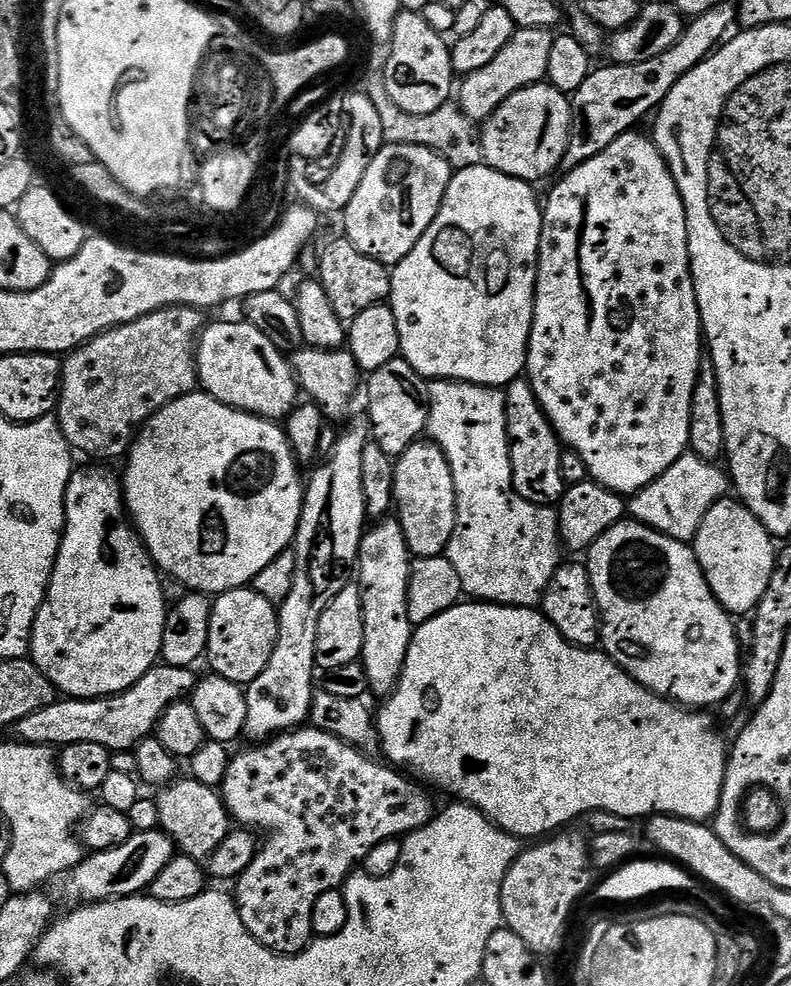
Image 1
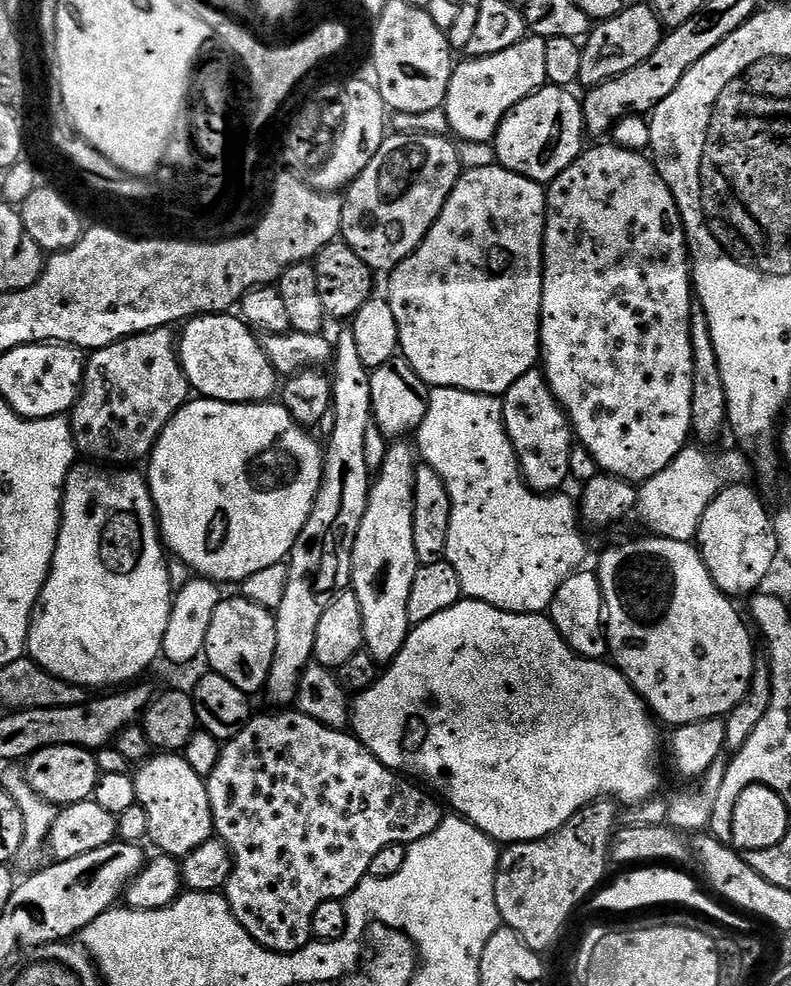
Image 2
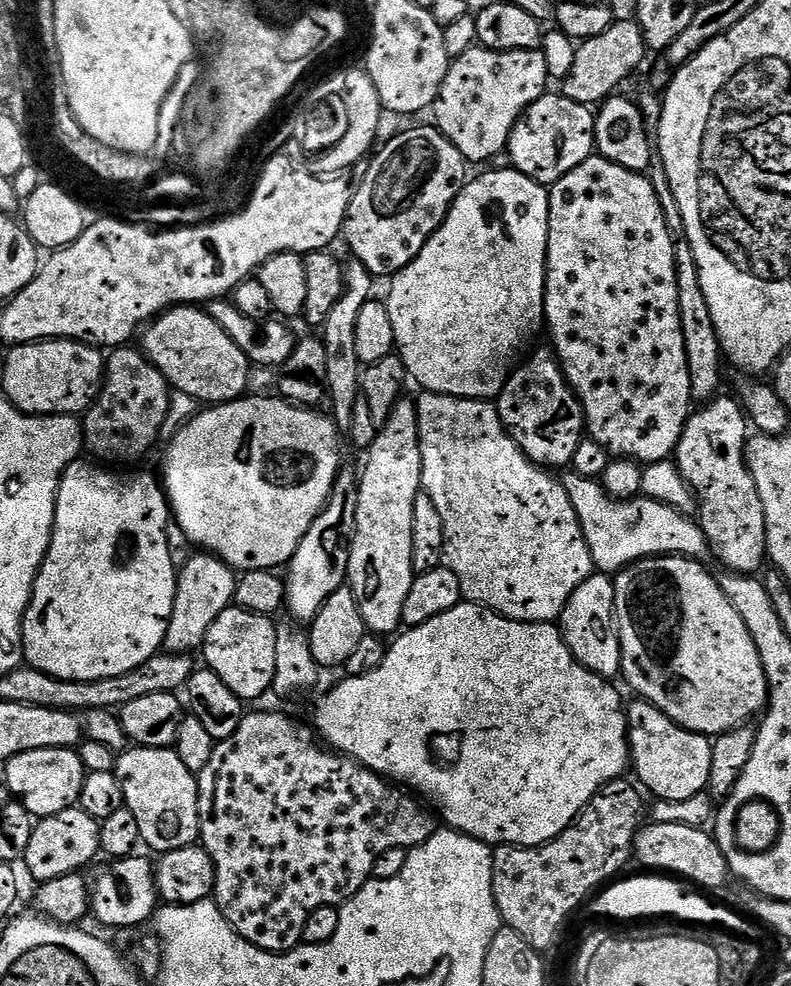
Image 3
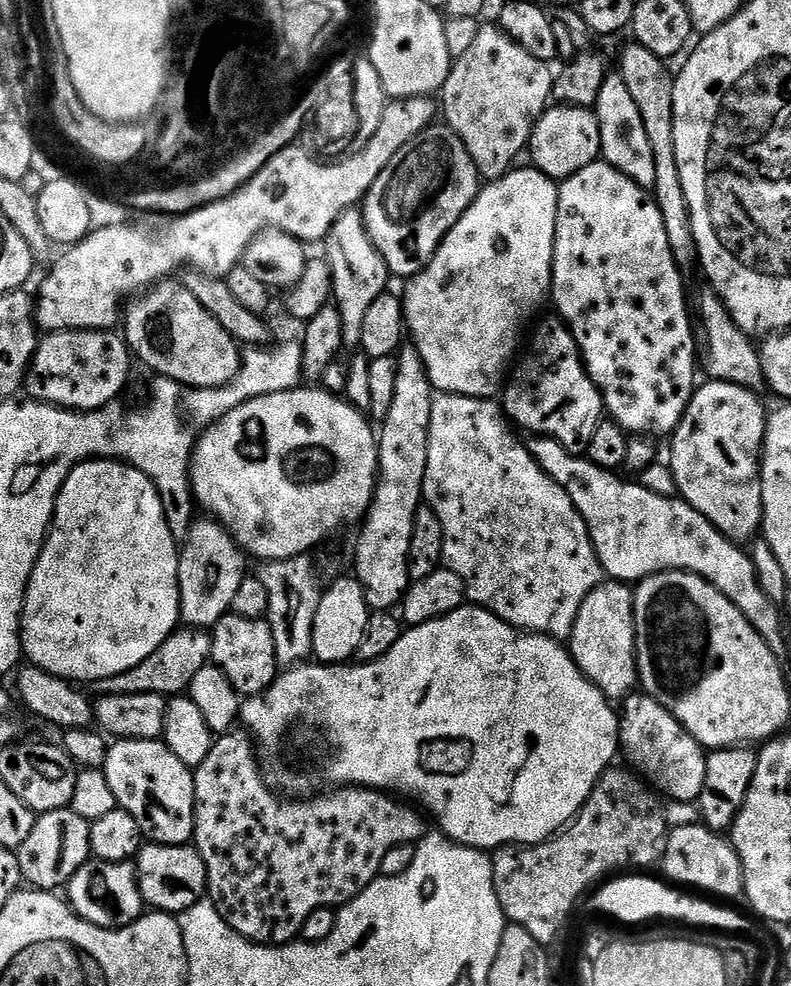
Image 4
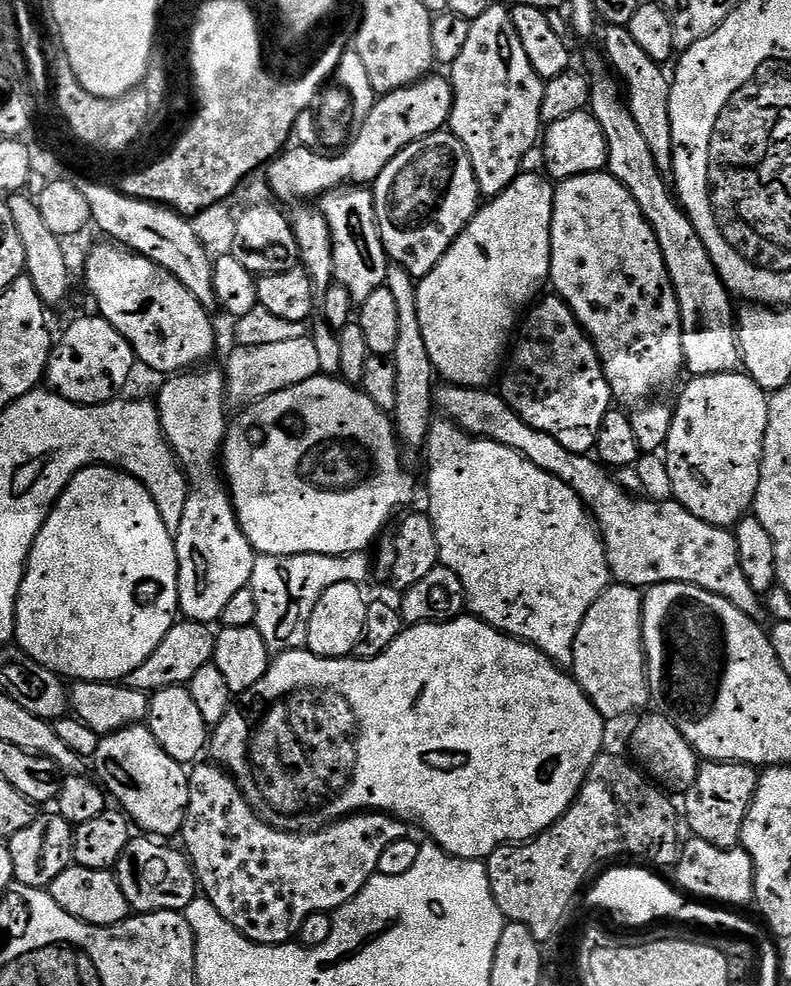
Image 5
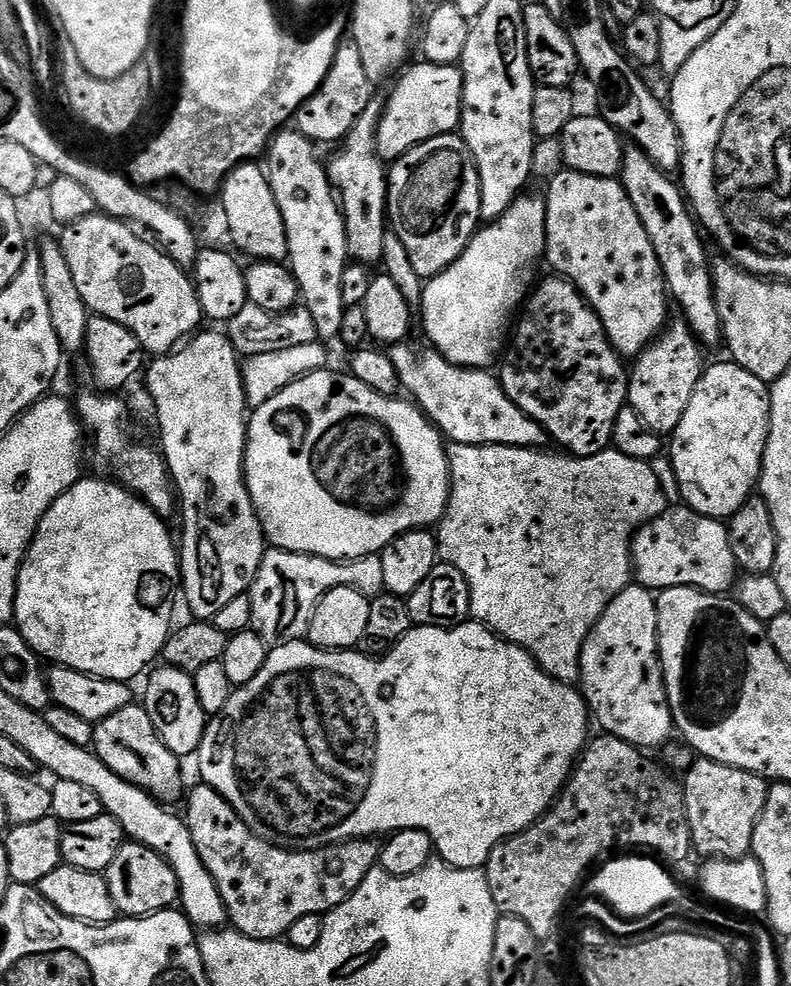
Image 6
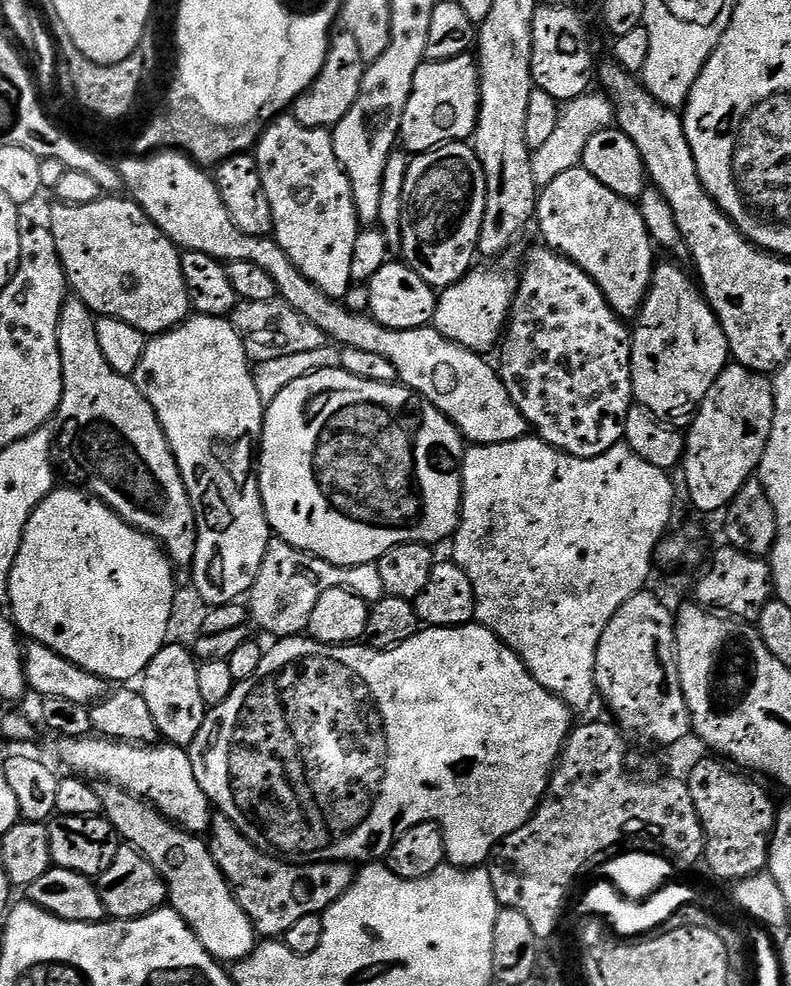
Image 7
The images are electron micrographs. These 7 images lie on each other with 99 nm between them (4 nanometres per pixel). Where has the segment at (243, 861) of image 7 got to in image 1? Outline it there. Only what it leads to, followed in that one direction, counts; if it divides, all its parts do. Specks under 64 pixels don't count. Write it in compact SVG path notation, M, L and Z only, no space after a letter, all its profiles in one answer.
M311 726L293 728L291 732L282 732L278 736L273 736L270 740L256 742L248 747L252 748L238 753L237 756L235 753L228 761L228 769L226 770L226 776L222 785L224 805L228 808L229 817L237 825L249 830L255 830L257 833L265 832L268 835L268 841L265 844L263 841L259 845L256 856L250 862L250 866L246 866L246 870L240 875L239 880L235 881L234 888L236 888L236 892L234 891L234 899L236 901L236 909L242 918L242 926L246 926L246 930L250 930L250 934L259 944L266 946L271 952L280 953L282 956L297 956L314 939L312 919L314 918L314 902L317 898L330 890L340 888L344 881L353 872L357 871L358 866L363 865L366 854L370 854L370 850L374 850L374 846L378 846L387 840L403 838L409 832L426 826L430 823L433 816L436 815L438 808L437 805L432 805L431 798L423 792L425 789L419 783L413 782L407 775L397 771L395 767L389 766L387 763L384 763L385 765L379 764L378 761L371 760L368 754L365 754L361 749L354 748L346 741Z

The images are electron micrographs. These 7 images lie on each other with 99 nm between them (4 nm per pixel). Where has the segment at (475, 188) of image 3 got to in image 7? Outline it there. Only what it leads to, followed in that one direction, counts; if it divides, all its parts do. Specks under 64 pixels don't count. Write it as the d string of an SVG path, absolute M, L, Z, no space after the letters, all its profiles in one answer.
M473 267L472 271L461 278L457 284L452 284L439 293L436 301L435 328L446 338L450 338L463 348L468 348L472 352L488 354L492 347L493 351L501 343L502 333L510 319L512 300L516 297L517 283L517 273L515 271L512 273L508 268Z

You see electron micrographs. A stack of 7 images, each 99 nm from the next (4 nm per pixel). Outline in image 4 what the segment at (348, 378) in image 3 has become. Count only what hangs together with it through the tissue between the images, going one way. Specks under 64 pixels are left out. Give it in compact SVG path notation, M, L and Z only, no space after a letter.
M359 207L347 208L330 226L327 236L322 241L323 255L328 261L328 269L332 272L332 300L340 311L342 334L345 345L359 345L362 334L362 321L366 318L366 310L383 292L389 291L390 273L382 254L368 237L364 226L364 214Z

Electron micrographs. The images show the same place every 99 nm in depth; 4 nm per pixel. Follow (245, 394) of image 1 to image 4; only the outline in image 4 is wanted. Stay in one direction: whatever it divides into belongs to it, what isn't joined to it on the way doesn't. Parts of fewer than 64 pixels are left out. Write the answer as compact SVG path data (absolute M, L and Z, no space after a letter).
M175 279L129 299L122 316L128 319L126 343L131 355L153 368L156 376L170 378L185 388L217 388L229 384L240 368L241 349L236 341L214 322L189 288Z

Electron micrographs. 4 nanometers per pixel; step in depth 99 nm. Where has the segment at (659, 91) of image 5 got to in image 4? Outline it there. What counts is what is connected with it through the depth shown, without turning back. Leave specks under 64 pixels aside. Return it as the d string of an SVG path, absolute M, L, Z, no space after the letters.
M635 42L620 54L618 75L626 82L626 90L630 90L630 98L634 98L634 106L638 106L638 114L642 116L642 126L650 138L650 147L654 150L654 186L650 195L656 201L662 214L662 222L666 226L666 238L670 242L670 250L674 254L681 269L688 270L691 264L697 263L694 230L690 222L690 210L686 202L686 194L682 194L682 178L678 178L678 162L674 158L674 128L672 126L672 85L673 77L668 77L669 65L659 60L640 44Z

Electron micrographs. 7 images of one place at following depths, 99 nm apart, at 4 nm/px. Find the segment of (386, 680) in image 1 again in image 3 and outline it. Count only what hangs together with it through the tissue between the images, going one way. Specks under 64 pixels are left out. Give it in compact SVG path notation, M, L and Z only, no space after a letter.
M408 398L392 408L388 419L379 425L374 442L366 450L368 461L359 473L356 533L350 537L348 550L347 587L351 588L362 610L364 627L372 634L395 633L402 624L402 606L414 579L412 571L412 531L414 530L414 502L422 495L422 446L418 426L418 410Z

